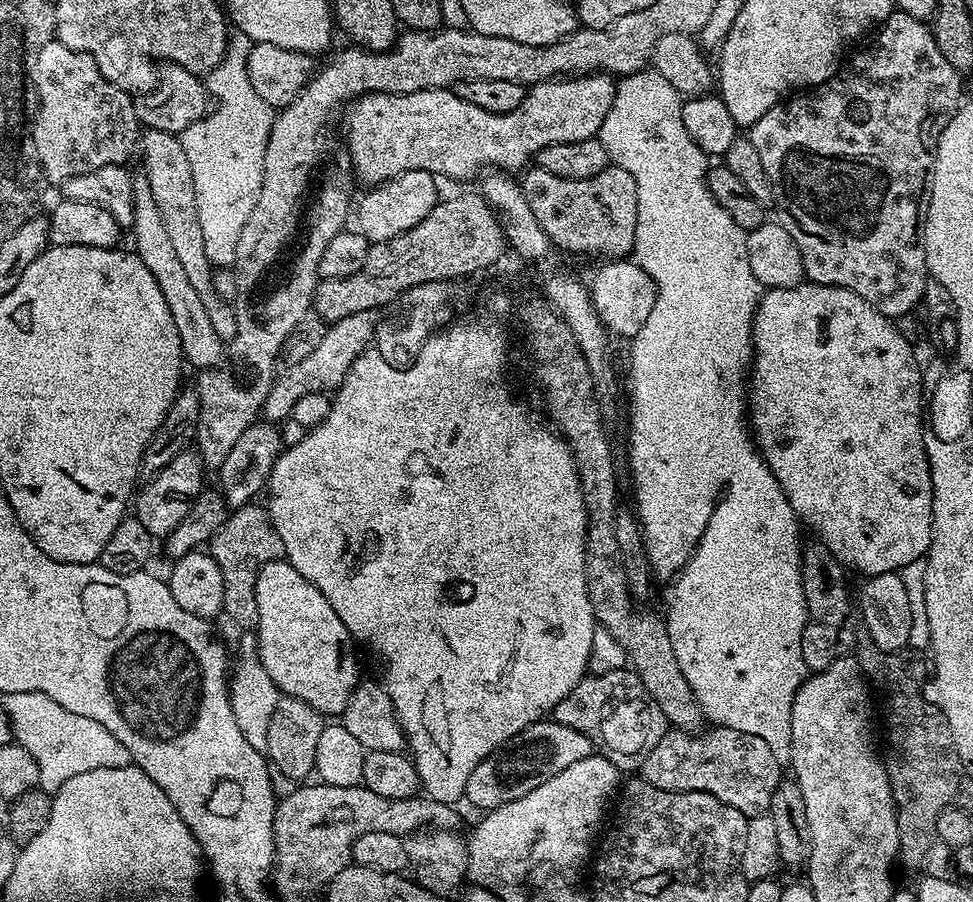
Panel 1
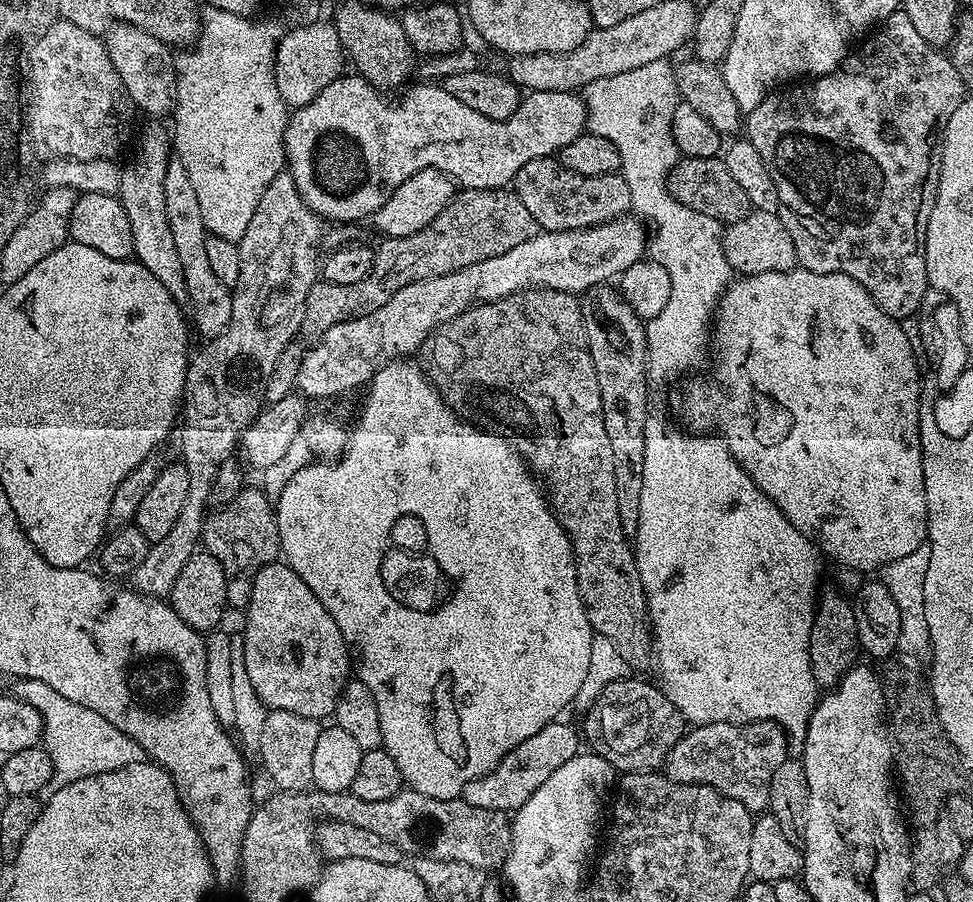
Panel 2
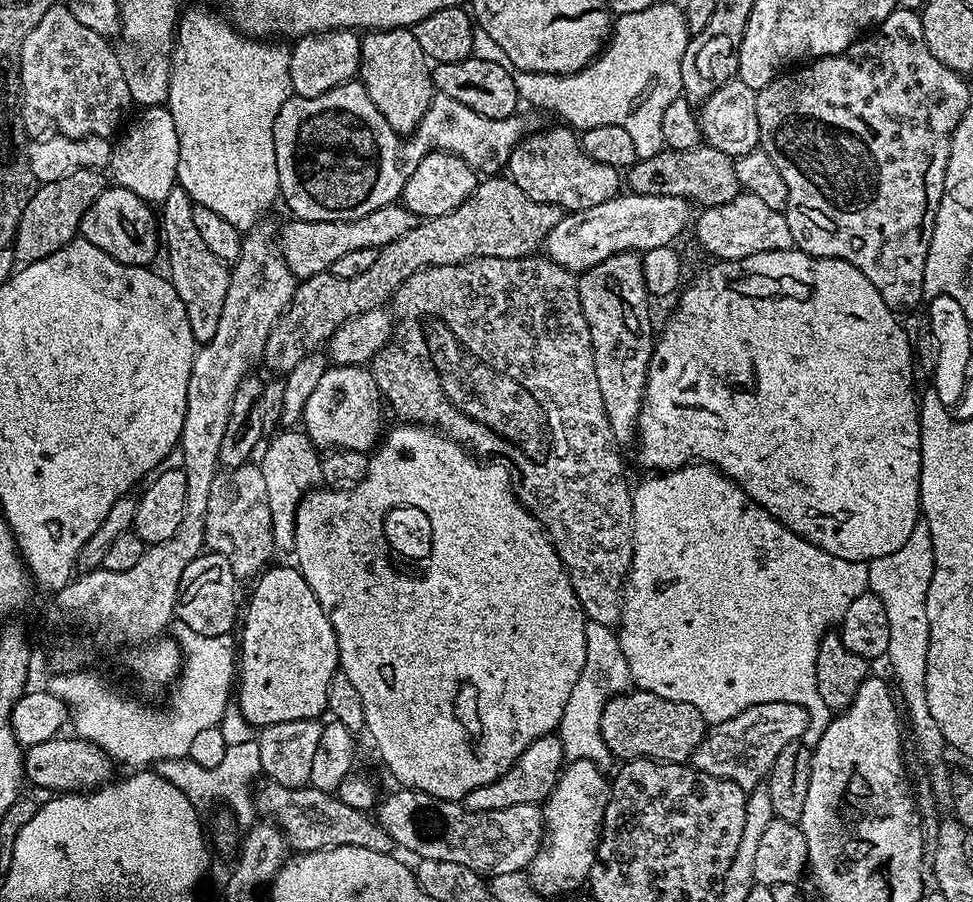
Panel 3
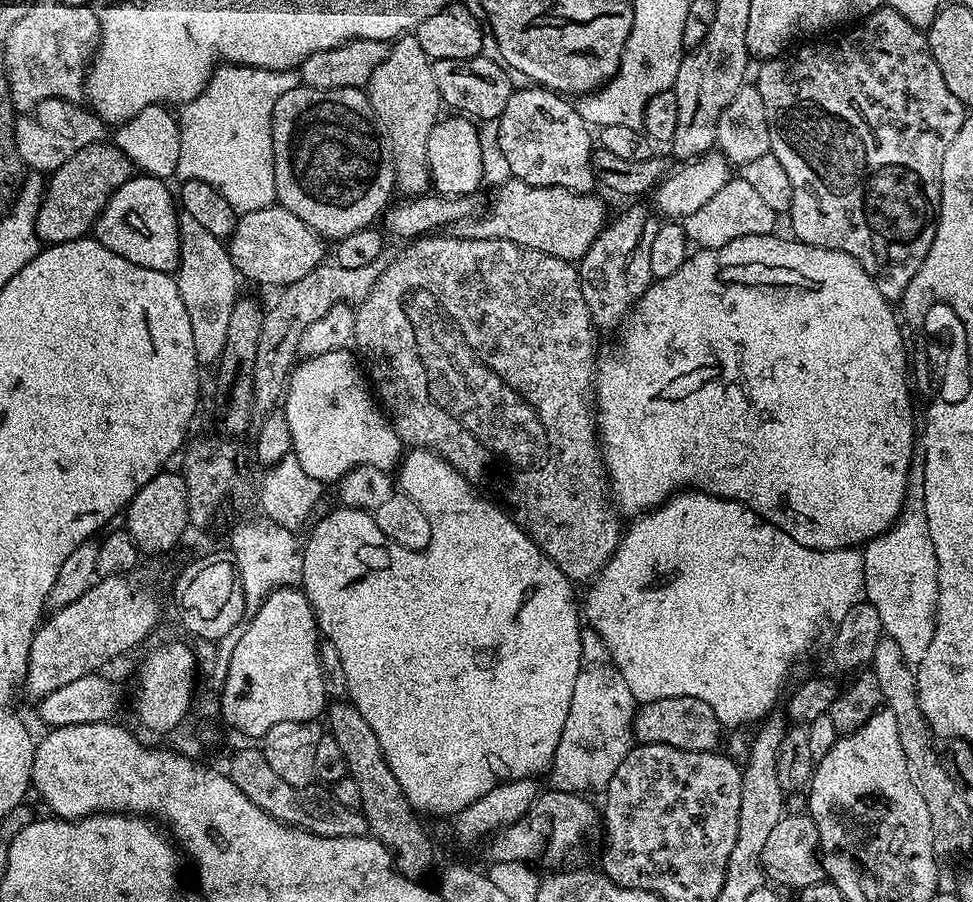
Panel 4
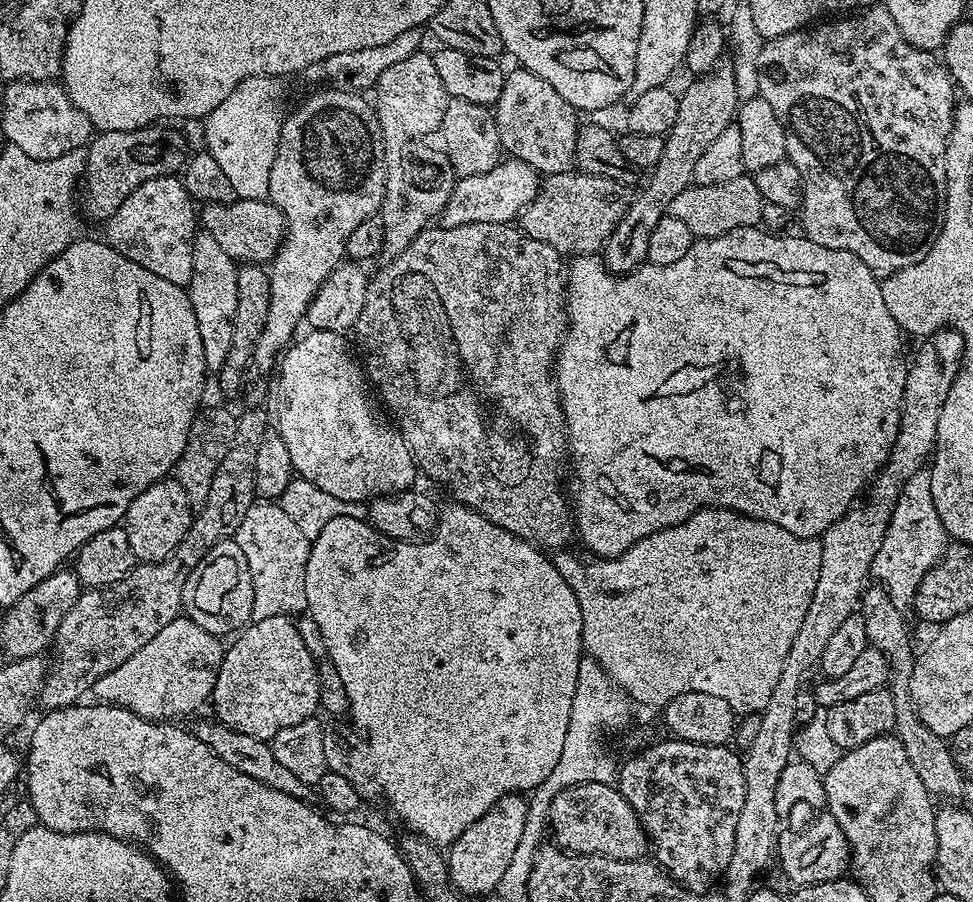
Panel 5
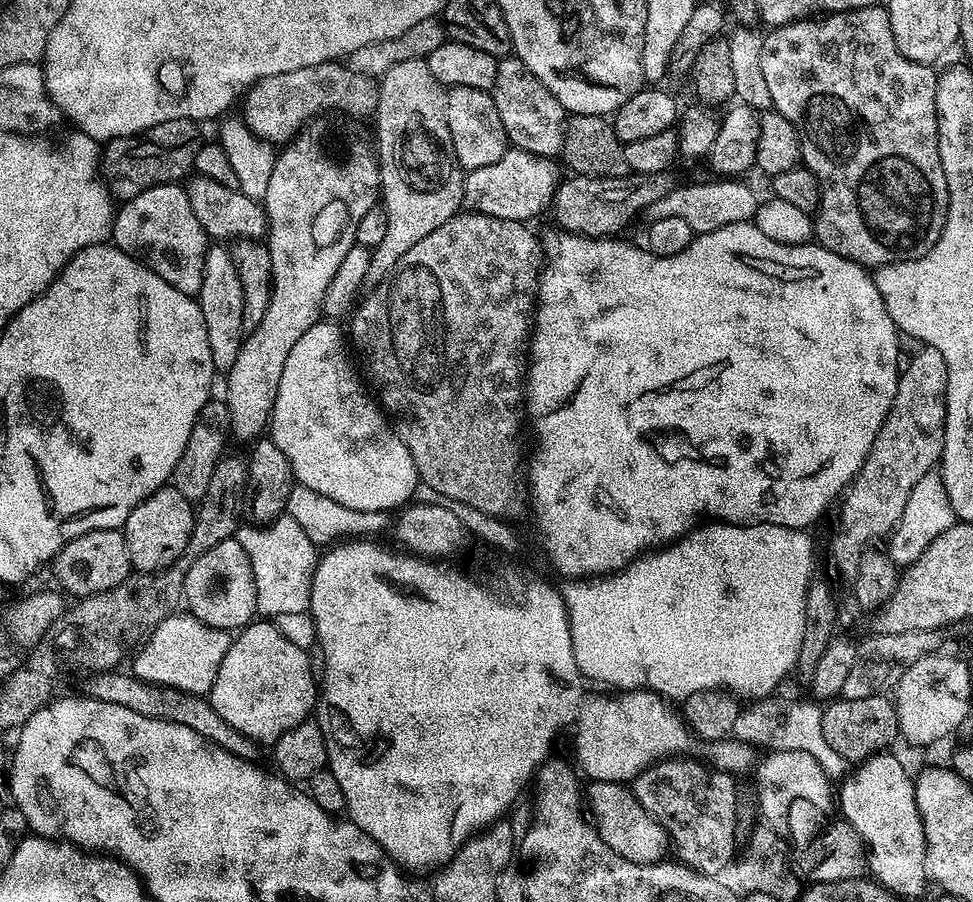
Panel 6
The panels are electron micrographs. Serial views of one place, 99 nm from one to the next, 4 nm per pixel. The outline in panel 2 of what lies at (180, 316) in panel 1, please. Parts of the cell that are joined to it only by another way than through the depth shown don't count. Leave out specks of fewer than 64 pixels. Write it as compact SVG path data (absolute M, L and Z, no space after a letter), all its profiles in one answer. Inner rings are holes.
M160 128L144 131L134 148L133 162L121 167L118 199L130 222L133 255L137 263L148 269L170 291L177 303L184 304L188 301L185 275L174 238L171 237L170 224L166 222L165 178L171 150L169 133L167 136Z

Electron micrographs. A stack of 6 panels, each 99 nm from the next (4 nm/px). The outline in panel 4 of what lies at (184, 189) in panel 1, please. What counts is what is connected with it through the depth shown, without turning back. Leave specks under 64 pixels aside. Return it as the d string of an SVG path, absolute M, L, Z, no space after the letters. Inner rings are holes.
M181 211L180 218L180 264L174 273L178 286L178 294L182 294L182 302L186 306L186 314L190 314L190 330L194 333L194 354L197 365L215 365L226 346L226 330L230 327L230 314L234 314L234 306L238 299L236 280L238 273L234 262L228 257L225 241L219 236L210 234L210 230L198 223L190 214Z

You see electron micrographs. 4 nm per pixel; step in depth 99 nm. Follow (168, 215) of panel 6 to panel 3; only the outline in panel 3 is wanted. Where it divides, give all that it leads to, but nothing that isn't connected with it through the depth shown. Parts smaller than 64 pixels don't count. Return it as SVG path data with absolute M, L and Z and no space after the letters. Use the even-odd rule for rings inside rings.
M117 186L105 187L104 192L98 194L94 206L82 214L79 235L123 264L151 265L156 251L159 253L162 248L158 216L153 205L130 190Z

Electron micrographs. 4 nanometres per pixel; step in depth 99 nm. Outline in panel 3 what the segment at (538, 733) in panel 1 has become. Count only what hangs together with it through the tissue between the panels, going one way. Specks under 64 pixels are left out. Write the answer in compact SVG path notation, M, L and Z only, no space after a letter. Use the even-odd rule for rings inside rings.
M556 734L543 736L527 748L518 758L518 762L514 762L514 766L506 770L506 774L502 774L502 778L486 786L478 786L478 790L470 790L470 794L464 796L462 803L472 812L489 812L502 810L506 806L537 803L541 798L547 798L552 793L556 779L560 776L565 764L563 744L559 737Z

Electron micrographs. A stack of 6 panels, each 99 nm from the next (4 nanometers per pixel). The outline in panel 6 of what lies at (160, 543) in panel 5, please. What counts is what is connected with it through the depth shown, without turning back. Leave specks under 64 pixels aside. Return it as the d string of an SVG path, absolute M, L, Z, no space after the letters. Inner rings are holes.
M171 486L159 488L146 498L126 518L122 529L126 546L130 550L130 562L137 573L160 572L176 563L188 551L190 534L196 521L193 501L182 498Z

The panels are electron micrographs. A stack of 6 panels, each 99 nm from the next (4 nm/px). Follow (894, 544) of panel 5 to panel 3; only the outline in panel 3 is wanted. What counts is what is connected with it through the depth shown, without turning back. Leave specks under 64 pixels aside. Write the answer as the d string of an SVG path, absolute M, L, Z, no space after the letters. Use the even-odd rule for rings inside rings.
M923 522L916 524L914 534L906 538L906 544L900 550L867 561L867 565L868 591L875 594L878 602L882 602L886 618L890 622L890 646L886 663L896 675L895 687L898 689L903 711L904 708L908 711L908 720L912 723L912 736L916 739L917 750L920 751L919 763L931 771L935 785L944 790L948 786L948 780L945 779L942 730L938 730L938 722L934 722L934 714L930 714L930 705L926 702L926 654L930 650L926 590L930 590L930 578L934 574L934 554L928 525Z

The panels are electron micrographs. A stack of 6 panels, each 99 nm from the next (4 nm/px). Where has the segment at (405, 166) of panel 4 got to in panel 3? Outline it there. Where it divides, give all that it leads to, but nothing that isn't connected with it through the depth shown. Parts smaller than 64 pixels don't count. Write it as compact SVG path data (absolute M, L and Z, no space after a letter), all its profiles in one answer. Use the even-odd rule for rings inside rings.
M411 28L365 31L360 36L358 80L366 94L370 94L370 102L378 106L378 114L401 134L411 134L418 127L434 95L430 61L422 46L418 46L418 38L414 38Z

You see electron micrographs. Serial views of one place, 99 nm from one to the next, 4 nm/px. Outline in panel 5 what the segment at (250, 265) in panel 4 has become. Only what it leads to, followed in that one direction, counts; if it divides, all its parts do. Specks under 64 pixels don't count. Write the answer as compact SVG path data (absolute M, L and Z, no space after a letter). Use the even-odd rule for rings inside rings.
M241 200L230 204L206 204L199 209L198 220L203 231L218 241L218 246L230 254L230 258L245 264L263 265L271 261L284 241L284 215L271 200Z

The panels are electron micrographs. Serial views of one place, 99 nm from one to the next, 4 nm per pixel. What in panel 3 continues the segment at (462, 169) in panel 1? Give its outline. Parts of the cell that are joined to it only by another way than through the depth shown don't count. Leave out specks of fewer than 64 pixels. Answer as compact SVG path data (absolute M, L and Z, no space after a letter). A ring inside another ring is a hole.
M359 82L334 86L334 90L318 94L318 98L289 95L288 101L278 110L278 118L274 118L274 154L278 162L279 199L282 204L284 200L295 219L342 222L357 220L362 218L362 214L370 214L370 210L397 203L410 174L418 170L418 162L422 162L427 152L453 152L477 174L499 173L507 169L510 154L526 135L522 116L517 114L506 118L482 118L482 114L474 114L470 106L462 106L462 102L454 102L454 98L436 94L433 95L422 122L411 134L403 136L392 129L390 122L386 122L382 114L378 114L378 106L370 102L370 94L366 94L364 85Z

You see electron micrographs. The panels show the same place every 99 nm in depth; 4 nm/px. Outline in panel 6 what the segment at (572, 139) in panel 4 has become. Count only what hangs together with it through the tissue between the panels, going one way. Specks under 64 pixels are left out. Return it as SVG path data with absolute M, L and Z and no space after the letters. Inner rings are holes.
M509 54L497 59L496 65L498 78L494 78L494 86L490 91L494 106L498 106L502 126L508 132L509 145L530 154L559 157L564 147L566 113L558 98L554 98L554 94L550 94L544 83L521 60L516 59L515 55Z

